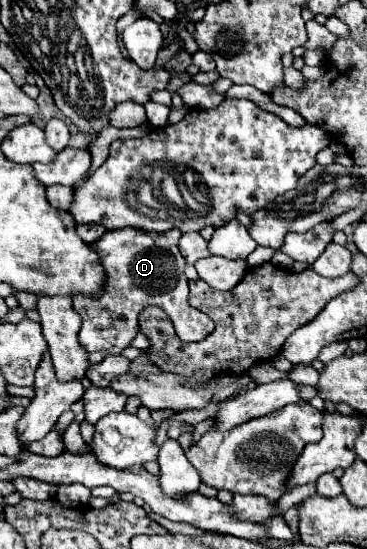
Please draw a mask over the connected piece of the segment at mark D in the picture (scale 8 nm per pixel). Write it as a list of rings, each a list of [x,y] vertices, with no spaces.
[[[139,229],[107,231],[93,249],[99,253],[107,271],[107,283],[101,299],[89,299],[83,295],[73,297],[73,307],[83,315],[81,343],[89,353],[89,361],[99,363],[103,357],[119,355],[137,335],[137,317],[149,307],[157,305],[165,309],[175,323],[177,335],[183,341],[199,341],[213,333],[213,321],[187,305],[187,277],[183,273],[185,261],[177,249],[181,231],[171,229],[167,233],[143,233]]]

